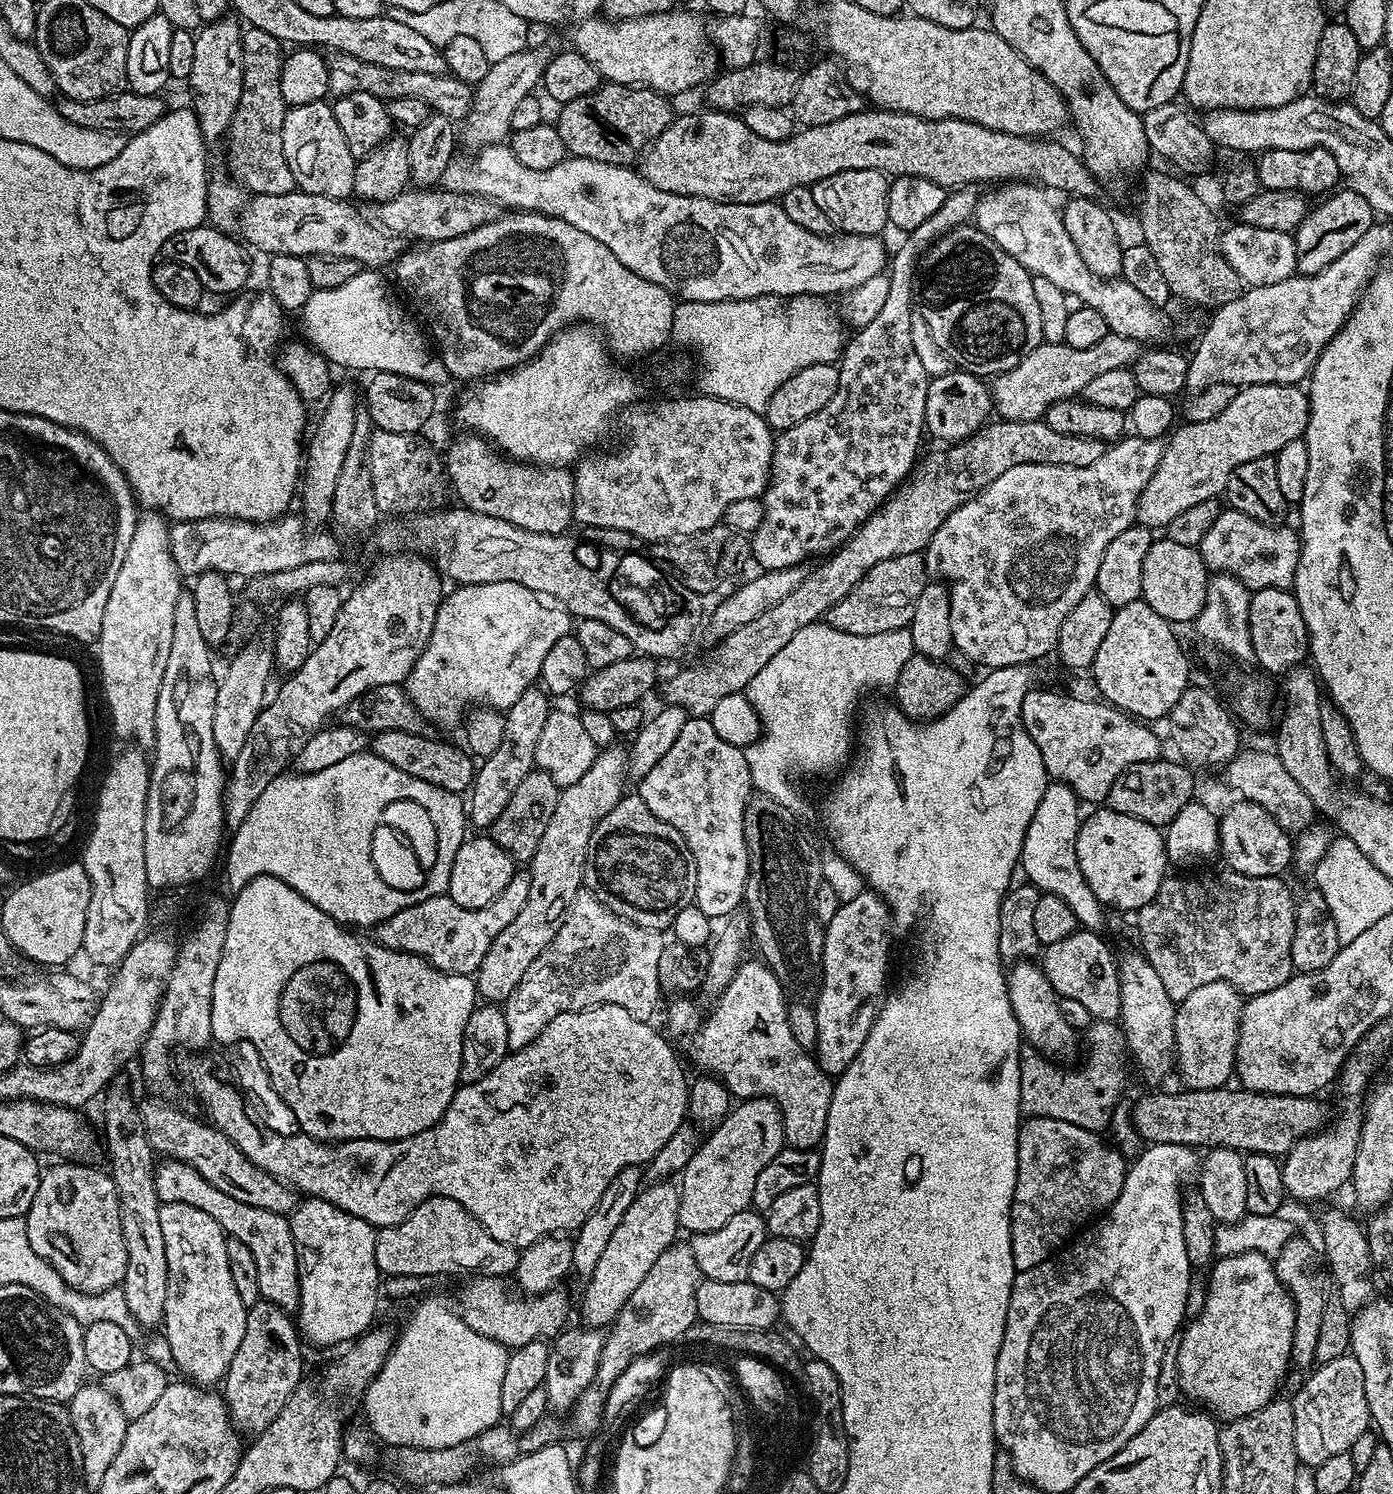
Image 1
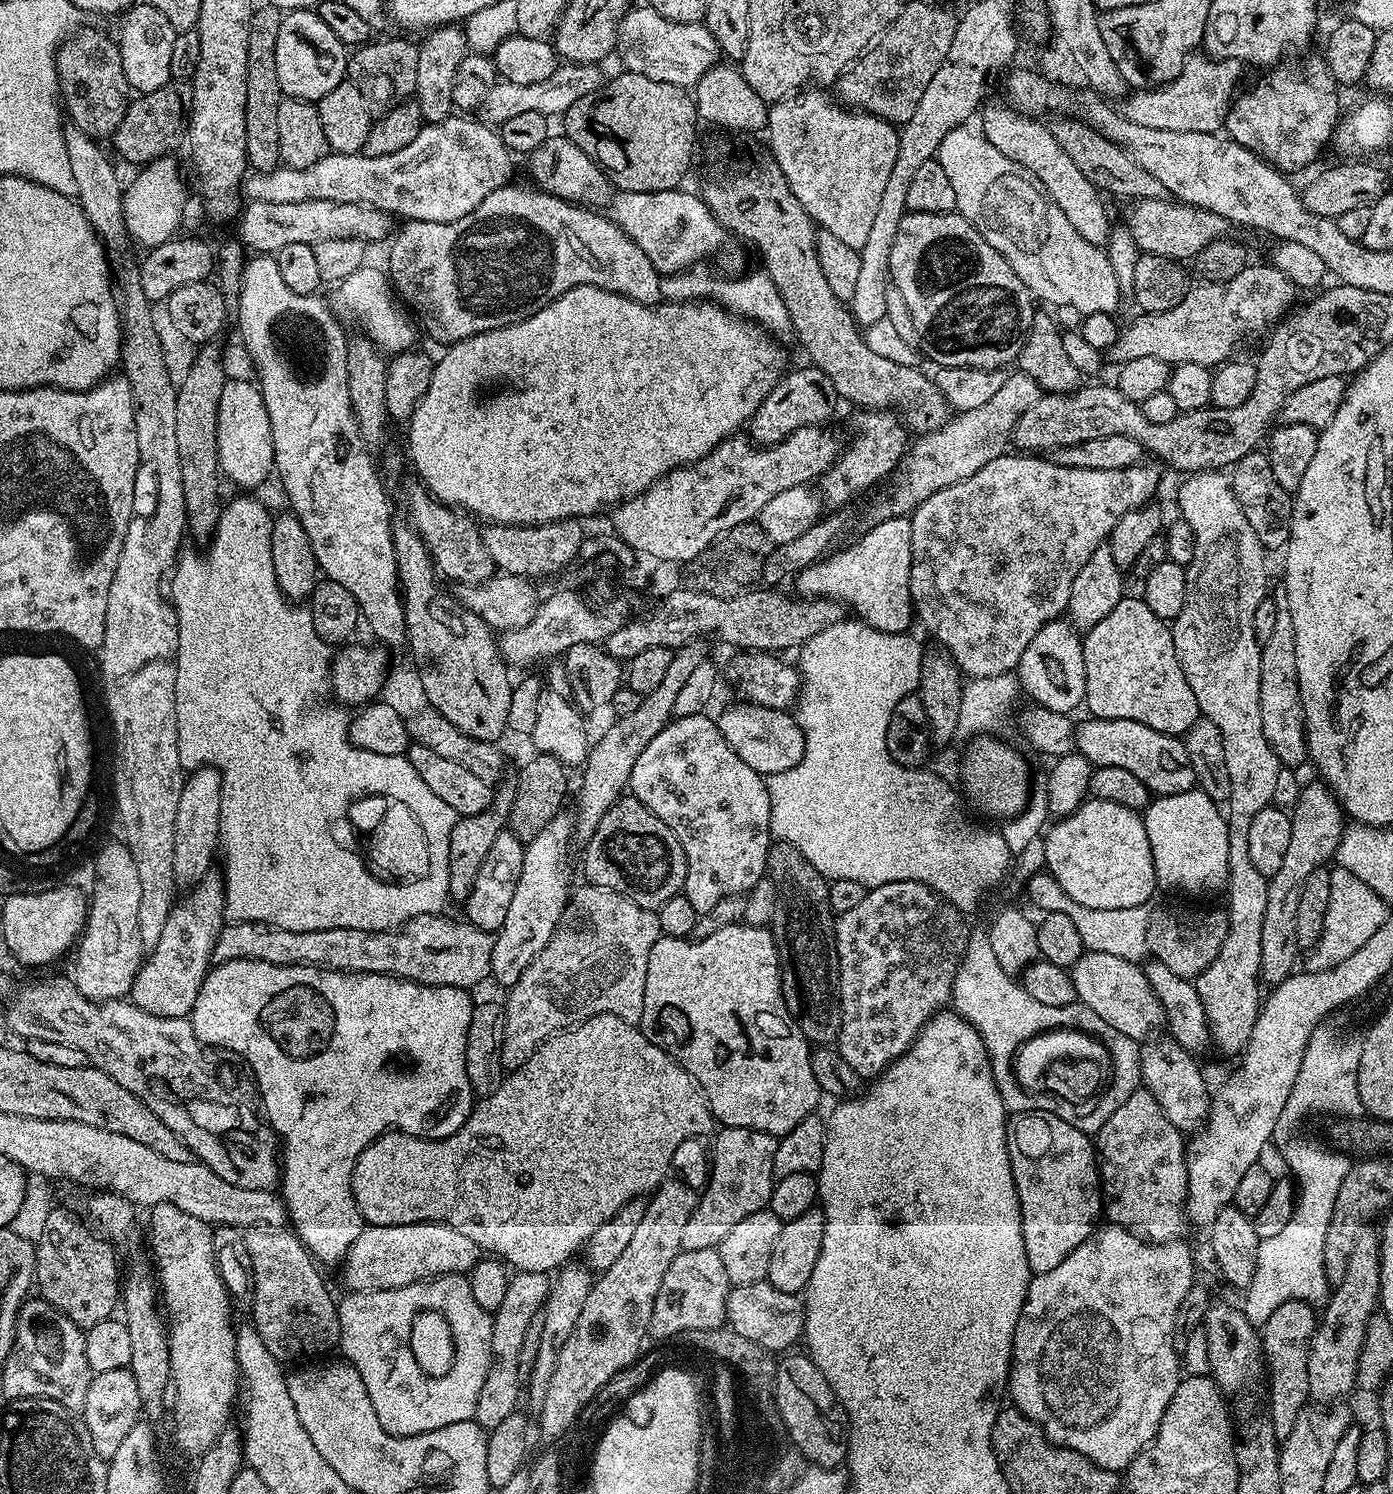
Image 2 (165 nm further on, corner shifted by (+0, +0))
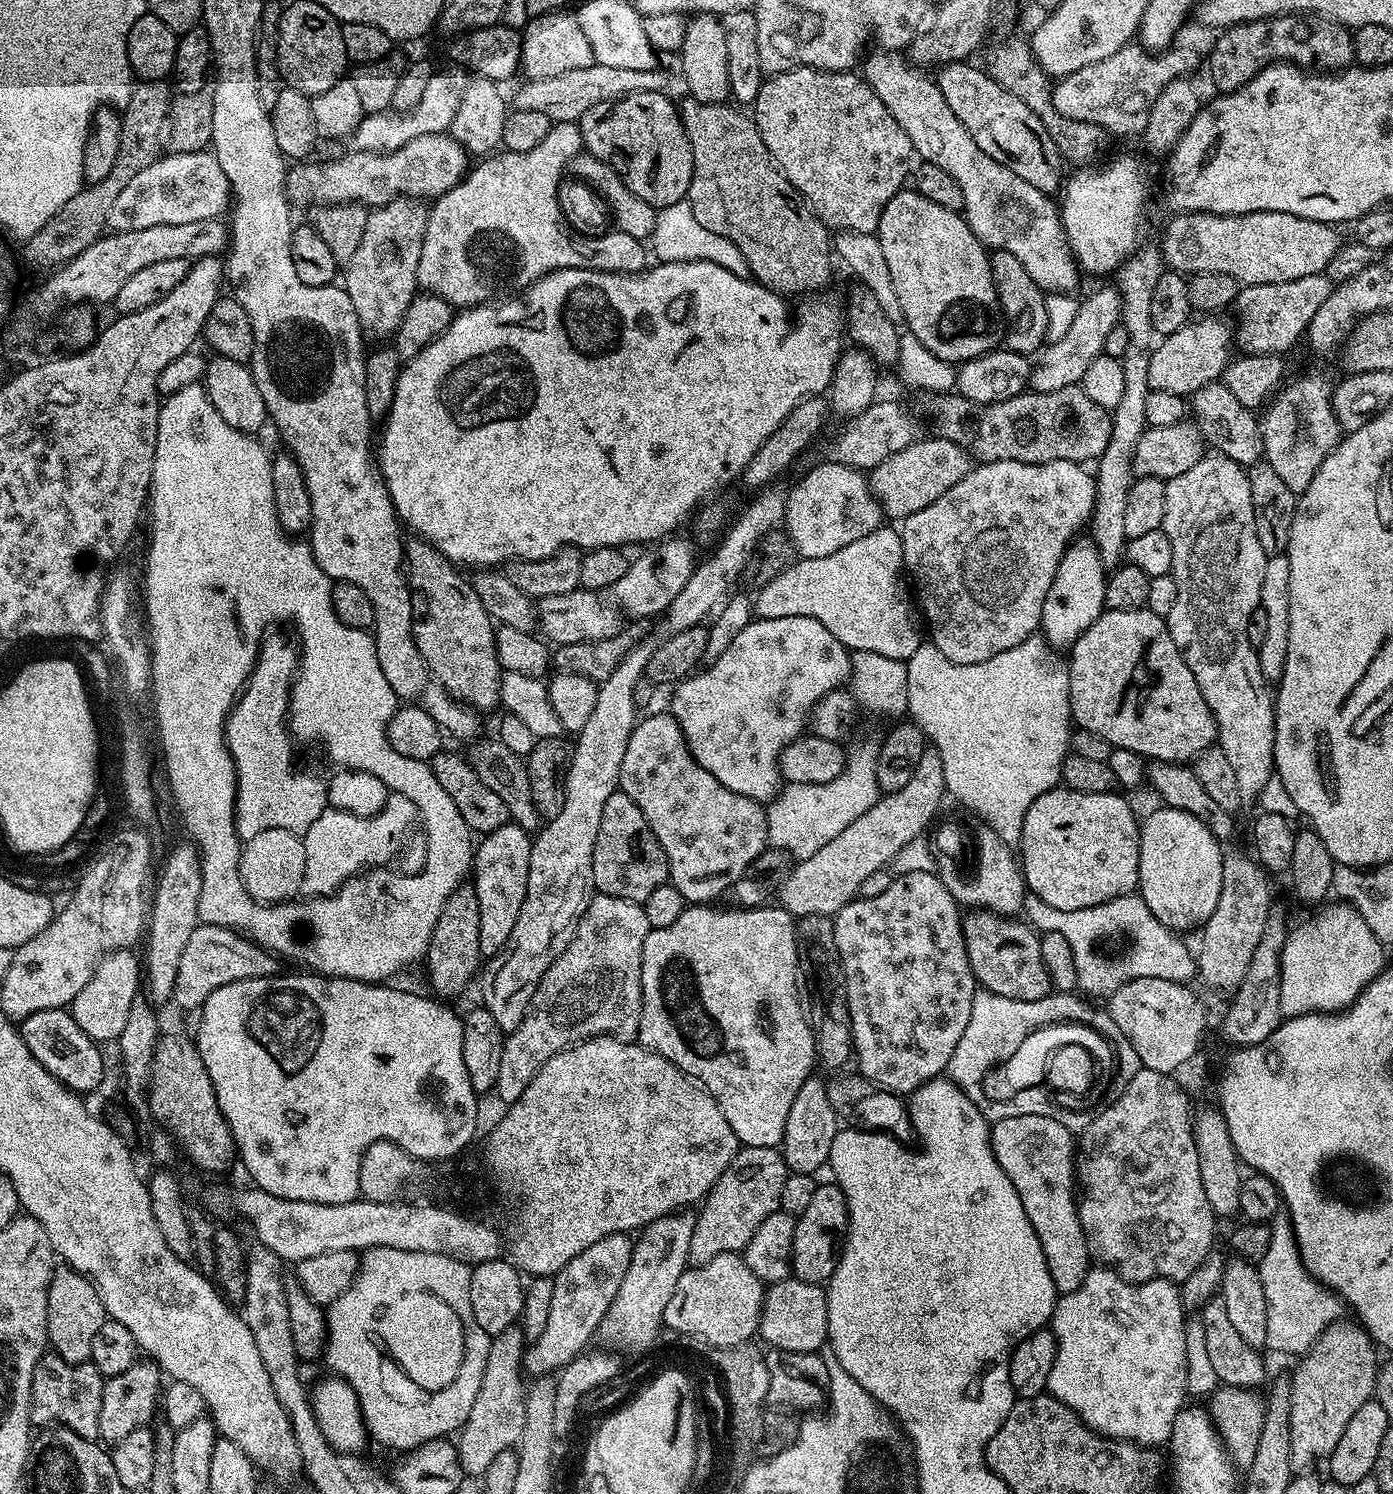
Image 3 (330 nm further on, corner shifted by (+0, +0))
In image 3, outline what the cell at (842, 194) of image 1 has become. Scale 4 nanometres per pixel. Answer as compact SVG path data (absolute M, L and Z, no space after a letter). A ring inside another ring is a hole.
M791 68L788 72L769 75L765 79L764 85L760 88L760 93L756 99L754 119L756 128L760 131L762 142L766 142L768 152L773 160L776 161L780 171L796 187L796 191L800 194L800 199L811 208L814 215L827 228L839 230L840 232L875 233L877 226L880 225L882 210L886 206L886 202L890 202L890 198L894 198L894 194L905 187L904 179L907 176L909 179L910 165L913 163L914 153L906 130L902 130L902 126L898 126L898 122L894 122L894 114L890 114L890 110L886 110L882 98L878 98L878 94L874 94L874 90L869 86L867 80L861 78L852 70L847 72L822 72L819 68Z

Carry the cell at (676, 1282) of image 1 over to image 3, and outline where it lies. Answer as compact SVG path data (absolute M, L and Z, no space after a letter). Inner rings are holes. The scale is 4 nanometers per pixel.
M741 1253L718 1254L718 1258L710 1258L706 1266L685 1268L666 1305L663 1327L697 1336L712 1348L739 1348L747 1345L751 1336L757 1335L765 1291L764 1281L746 1266Z

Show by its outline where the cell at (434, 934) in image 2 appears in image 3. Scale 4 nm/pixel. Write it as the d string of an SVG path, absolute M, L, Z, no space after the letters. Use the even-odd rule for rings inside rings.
M199 923L194 934L190 934L186 941L186 950L182 950L182 958L178 962L178 978L174 978L171 1003L180 1008L199 1010L204 1007L206 998L210 998L214 990L230 986L230 982L277 975L281 971L280 964L282 965L281 957L263 948L243 932L236 932L226 926Z

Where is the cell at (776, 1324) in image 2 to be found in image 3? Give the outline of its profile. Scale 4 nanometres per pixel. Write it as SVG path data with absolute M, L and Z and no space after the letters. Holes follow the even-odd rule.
M789 1278L767 1285L760 1315L759 1339L782 1352L820 1352L828 1344L826 1291L821 1285Z

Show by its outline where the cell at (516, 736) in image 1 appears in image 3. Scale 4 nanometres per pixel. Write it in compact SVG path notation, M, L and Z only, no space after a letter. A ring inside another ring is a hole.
M460 884L446 900L446 906L442 906L442 914L438 914L438 922L434 922L434 934L428 943L427 964L431 991L440 998L458 995L472 979L472 983L477 979L482 957L478 942L478 894L475 884Z

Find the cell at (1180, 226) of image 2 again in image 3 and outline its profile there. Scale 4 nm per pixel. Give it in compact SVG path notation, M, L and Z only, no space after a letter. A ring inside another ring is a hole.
M1182 212L1173 217L1164 228L1164 241L1158 244L1163 263L1181 274L1230 274L1240 286L1294 282L1294 278L1321 275L1342 248L1342 239L1336 233L1339 231L1333 225L1294 214L1247 212L1241 216L1217 216L1214 212Z

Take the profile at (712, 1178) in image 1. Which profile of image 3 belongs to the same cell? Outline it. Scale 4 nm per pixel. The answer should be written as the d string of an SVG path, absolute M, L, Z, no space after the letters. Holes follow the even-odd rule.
M741 1147L703 1201L704 1209L695 1213L696 1225L690 1238L688 1267L706 1266L706 1262L710 1262L710 1258L718 1258L718 1254L743 1253L750 1238L754 1238L754 1230L758 1230L770 1214L780 1211L782 1186L788 1175L784 1153L779 1147Z

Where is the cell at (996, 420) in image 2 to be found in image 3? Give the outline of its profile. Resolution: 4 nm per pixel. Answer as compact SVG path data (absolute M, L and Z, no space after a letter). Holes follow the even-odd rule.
M1115 287L1100 288L1097 292L1090 293L1088 297L1083 297L1070 330L1066 330L1062 338L1051 341L1039 353L1040 361L1037 359L1033 363L1031 391L1049 392L1079 385L1086 370L1090 368L1090 362L1094 362L1094 358L1098 358L1103 353L1106 334L1110 334L1110 330L1114 330L1114 326L1118 323L1121 323L1120 294Z

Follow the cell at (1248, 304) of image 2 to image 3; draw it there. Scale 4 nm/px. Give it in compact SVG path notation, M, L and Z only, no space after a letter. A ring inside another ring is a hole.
M1321 274L1318 276L1307 276L1306 278L1294 278L1294 282L1270 282L1269 284L1249 284L1247 286L1241 287L1237 291L1236 299L1234 301L1234 308L1240 311L1240 328L1235 329L1234 340L1238 345L1239 351L1241 353L1253 356L1254 354L1270 354L1275 352L1277 354L1288 354L1288 351L1295 346L1296 343L1301 343L1302 337L1307 333L1310 322L1314 318L1314 314L1318 314L1318 306L1322 306L1322 302L1326 302L1326 298L1330 298L1334 284L1333 281L1329 280L1327 275Z

